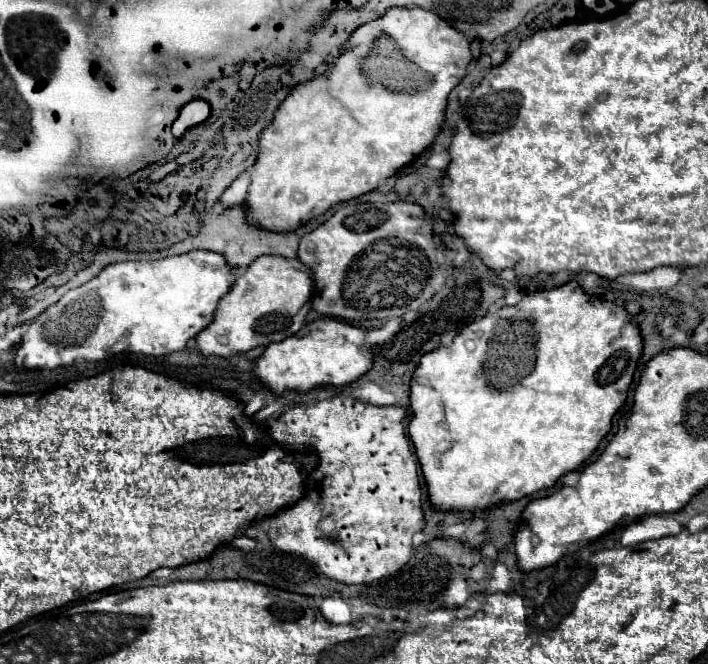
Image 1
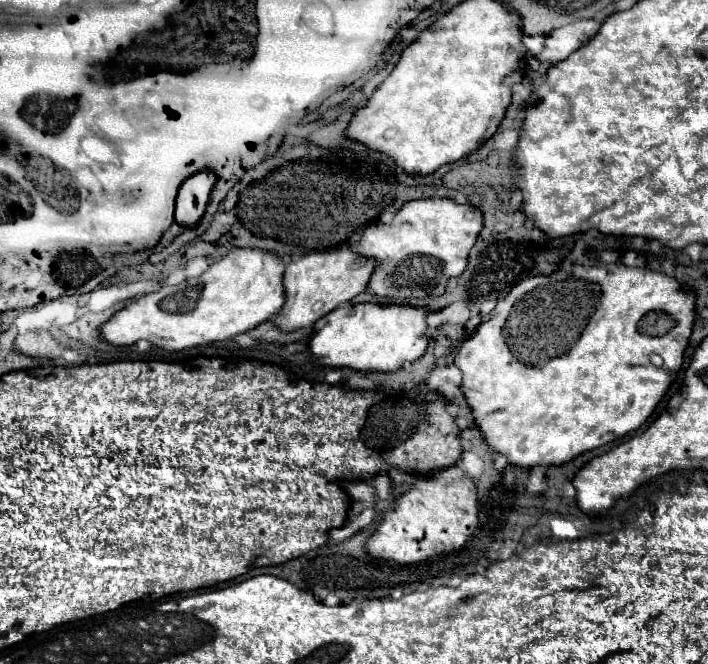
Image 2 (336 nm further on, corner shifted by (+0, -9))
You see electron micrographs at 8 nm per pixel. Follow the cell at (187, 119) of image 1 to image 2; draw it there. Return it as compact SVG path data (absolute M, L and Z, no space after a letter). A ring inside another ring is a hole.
M211 167L199 169L197 173L189 175L177 193L175 199L175 221L187 227L195 227L205 213L205 205L209 199L211 189L217 183L217 173Z

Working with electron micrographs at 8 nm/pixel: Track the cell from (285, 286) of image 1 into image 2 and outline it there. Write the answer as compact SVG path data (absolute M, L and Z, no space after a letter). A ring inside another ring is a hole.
M351 249L309 253L297 261L287 263L283 275L285 305L273 317L273 325L283 333L313 327L317 319L321 319L323 315L331 313L339 305L347 303L349 299L365 291L371 273L373 273L373 261L355 255Z

